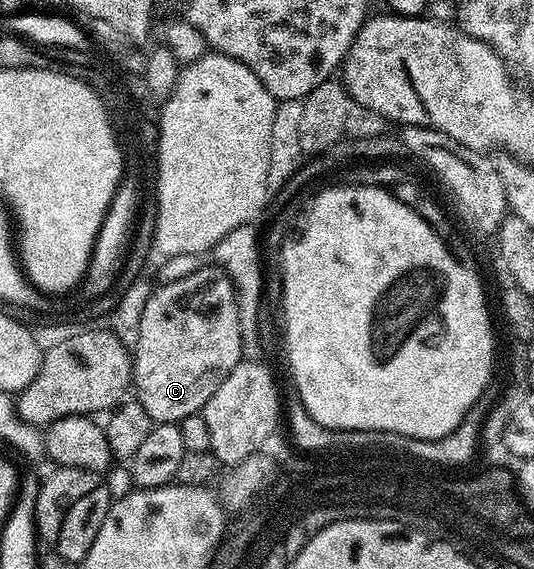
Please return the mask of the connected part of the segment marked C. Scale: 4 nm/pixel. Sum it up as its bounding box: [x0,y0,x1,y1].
[132,266,241,424]

